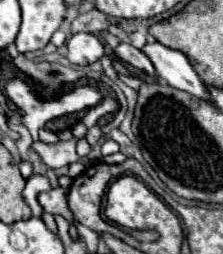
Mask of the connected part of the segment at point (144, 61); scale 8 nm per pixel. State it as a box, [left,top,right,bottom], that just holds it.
[113,42,155,76]

